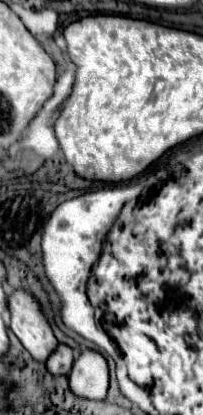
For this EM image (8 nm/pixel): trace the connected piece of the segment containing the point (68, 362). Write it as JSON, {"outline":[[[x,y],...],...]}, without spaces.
{"outline":[[[59,343],[55,347],[55,351],[47,359],[47,369],[51,373],[65,375],[65,373],[69,373],[71,365],[73,365],[73,349],[69,345],[65,345],[65,343]]]}

